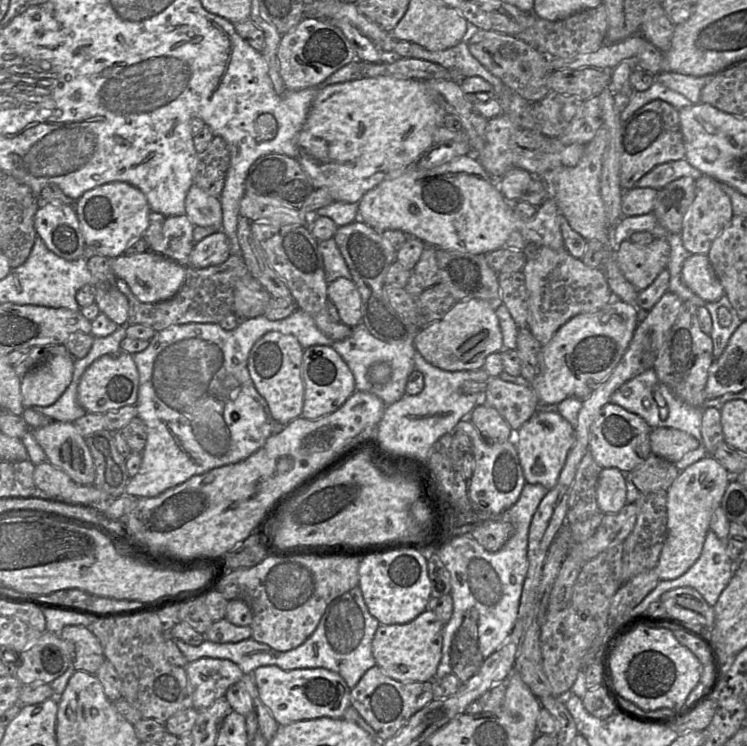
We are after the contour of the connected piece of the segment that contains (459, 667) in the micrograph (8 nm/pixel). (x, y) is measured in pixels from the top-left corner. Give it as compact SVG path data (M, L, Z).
M477 634L472 637L457 638L452 635L450 647L450 666L461 683L474 676L483 663L483 656L478 648Z

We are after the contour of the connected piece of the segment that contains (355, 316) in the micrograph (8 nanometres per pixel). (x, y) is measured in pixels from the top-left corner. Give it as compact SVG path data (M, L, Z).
M341 277L329 283L327 296L336 306L340 322L349 327L362 322L361 296L351 279Z

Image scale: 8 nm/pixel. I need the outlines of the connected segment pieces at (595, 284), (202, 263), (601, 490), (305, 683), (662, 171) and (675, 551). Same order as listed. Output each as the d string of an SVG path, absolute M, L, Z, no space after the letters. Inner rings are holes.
M540 246L537 253L528 259L521 269L528 291L528 328L535 339L546 345L558 330L572 317L581 313L592 313L602 309L614 299L602 268L590 268L581 259L571 256L565 248L555 250L546 246Z
M219 230L194 245L189 258L189 266L200 269L221 265L230 255L228 237Z
M603 468L598 476L596 499L604 514L617 514L627 504L625 474L617 468Z
M267 665L256 668L253 677L261 702L280 726L320 717L342 718L350 706L351 689L339 674L325 668L282 670Z
M680 159L655 166L637 181L636 186L659 190L681 177L689 176L696 180L702 175L703 173L694 168L686 159Z
M707 455L680 471L667 490L666 538L655 567L659 581L682 576L699 558L710 530L712 513L721 505L731 478L728 470L713 455Z

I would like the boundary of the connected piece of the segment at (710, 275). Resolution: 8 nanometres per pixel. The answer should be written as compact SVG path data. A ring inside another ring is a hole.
M691 254L683 264L682 279L690 290L707 302L717 302L725 294L707 255Z

